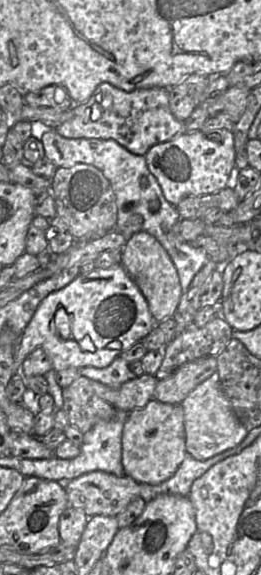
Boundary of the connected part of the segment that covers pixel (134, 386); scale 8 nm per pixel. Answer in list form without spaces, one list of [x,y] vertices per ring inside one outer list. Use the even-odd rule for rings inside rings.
[[[143,374],[123,383],[118,389],[92,380],[95,393],[117,411],[131,412],[143,408],[152,398],[158,380],[154,375]]]

